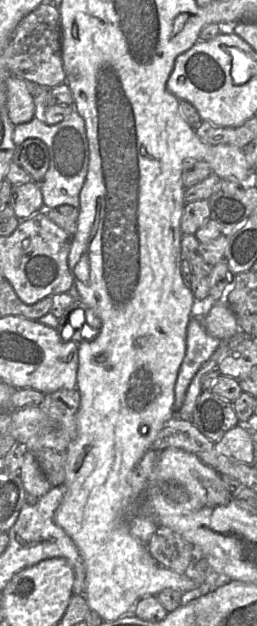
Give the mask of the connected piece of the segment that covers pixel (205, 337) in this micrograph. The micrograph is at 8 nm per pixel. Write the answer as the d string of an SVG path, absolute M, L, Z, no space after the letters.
M208 296L202 301L195 302L192 307L192 318L186 333L186 352L174 387L173 410L175 413L181 409L186 391L196 373L222 343L221 340L209 335L202 324L202 319L216 302Z

